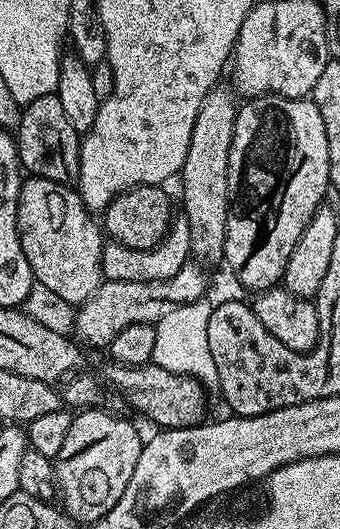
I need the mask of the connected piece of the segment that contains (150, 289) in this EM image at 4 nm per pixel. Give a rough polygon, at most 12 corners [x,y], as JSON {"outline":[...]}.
{"outline":[[205,266],[164,281],[106,281],[77,308],[74,331],[109,348],[128,325],[158,324],[199,302]]}

